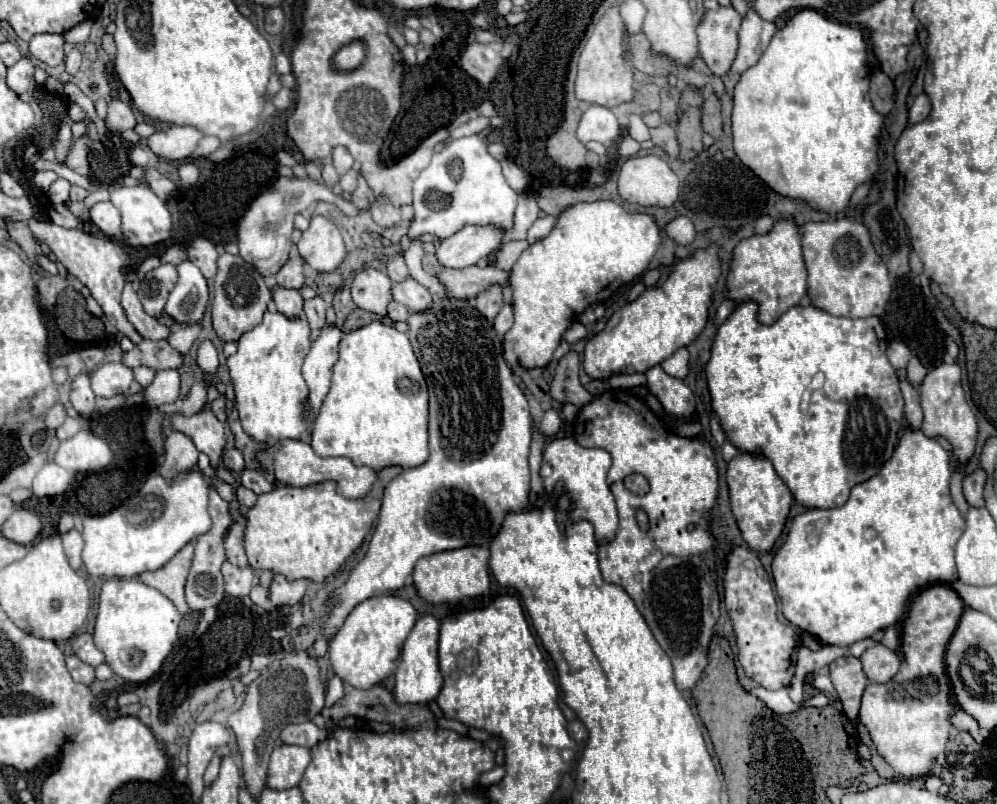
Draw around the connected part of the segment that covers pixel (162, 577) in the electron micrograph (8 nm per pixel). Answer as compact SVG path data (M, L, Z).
M191 540L189 544L185 544L163 568L153 570L153 572L143 572L139 578L157 588L159 592L163 592L165 596L169 596L169 600L173 600L173 604L177 606L179 612L187 612L189 606L185 602L185 580L191 568L191 560L193 560L193 548L195 548L195 540Z

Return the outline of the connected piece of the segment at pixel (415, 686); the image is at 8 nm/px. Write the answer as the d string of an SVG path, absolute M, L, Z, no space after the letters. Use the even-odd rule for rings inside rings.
M425 614L417 620L413 626L409 638L405 640L403 652L401 652L401 662L395 672L395 686L393 686L393 696L397 704L427 704L433 702L443 686L443 676L439 672L439 662L437 662L437 640L439 640L439 622Z

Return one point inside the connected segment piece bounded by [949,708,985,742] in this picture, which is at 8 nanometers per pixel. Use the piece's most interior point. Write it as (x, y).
(961, 721)

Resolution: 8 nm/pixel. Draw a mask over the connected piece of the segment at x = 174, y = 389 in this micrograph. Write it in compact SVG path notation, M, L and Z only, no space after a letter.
M161 370L155 374L153 384L145 390L145 402L153 408L173 404L181 394L181 378L177 370Z

